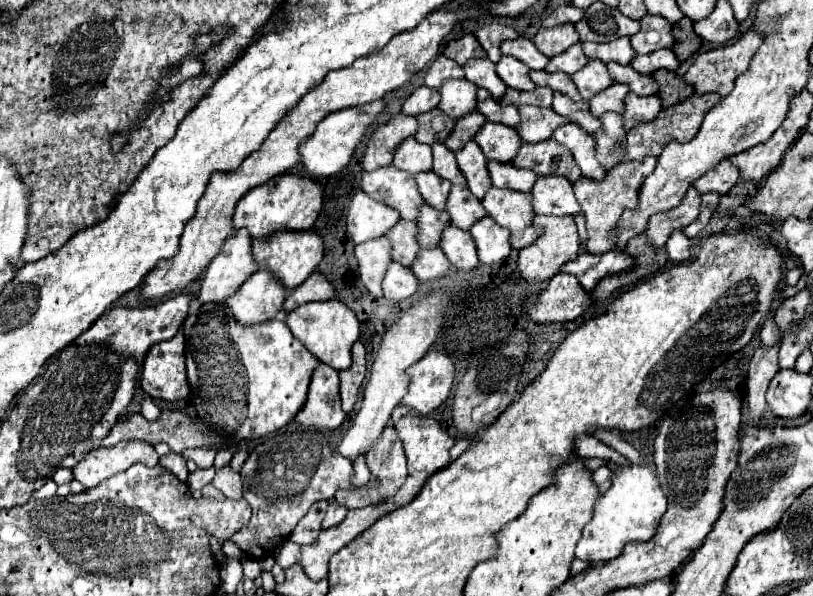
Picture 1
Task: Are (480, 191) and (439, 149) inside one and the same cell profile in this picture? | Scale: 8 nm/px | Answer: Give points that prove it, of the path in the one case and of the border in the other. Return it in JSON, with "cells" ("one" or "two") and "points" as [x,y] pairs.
{"cells":"two","points":[[455,152],[456,159],[459,165],[459,170],[464,174],[464,177],[466,178],[467,187]]}

